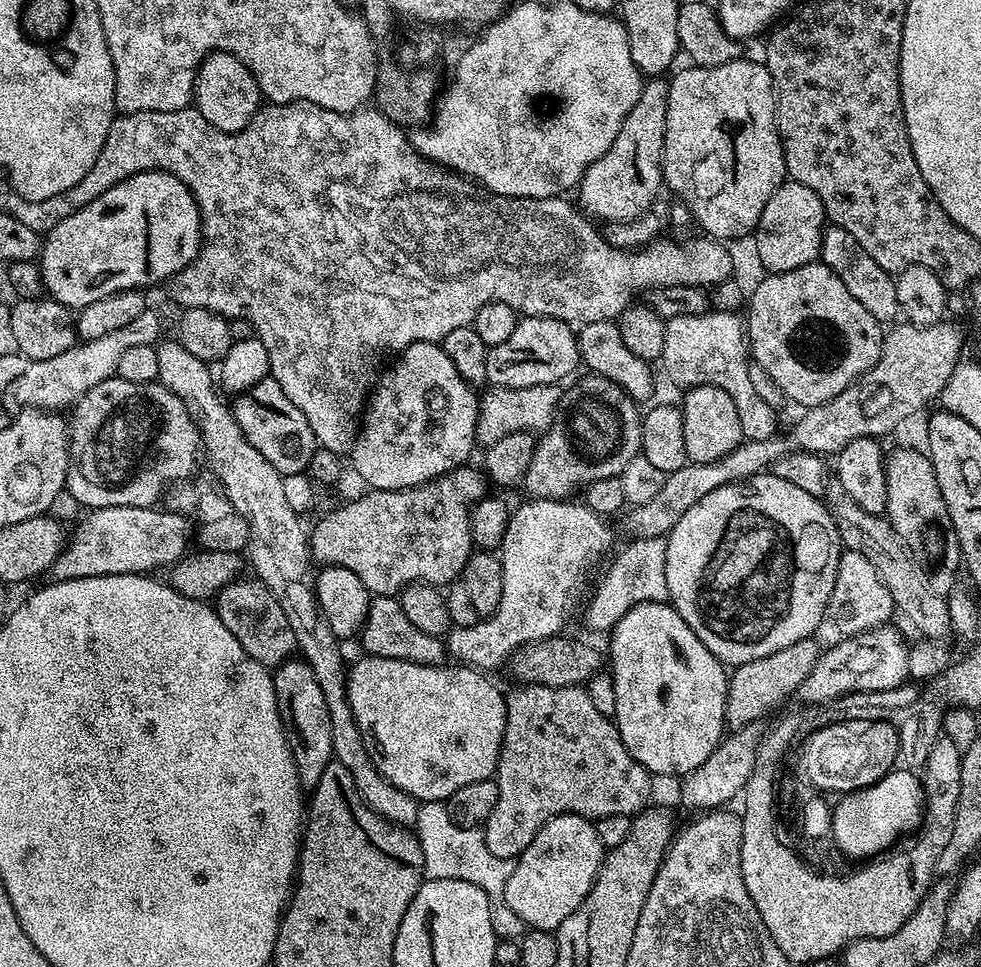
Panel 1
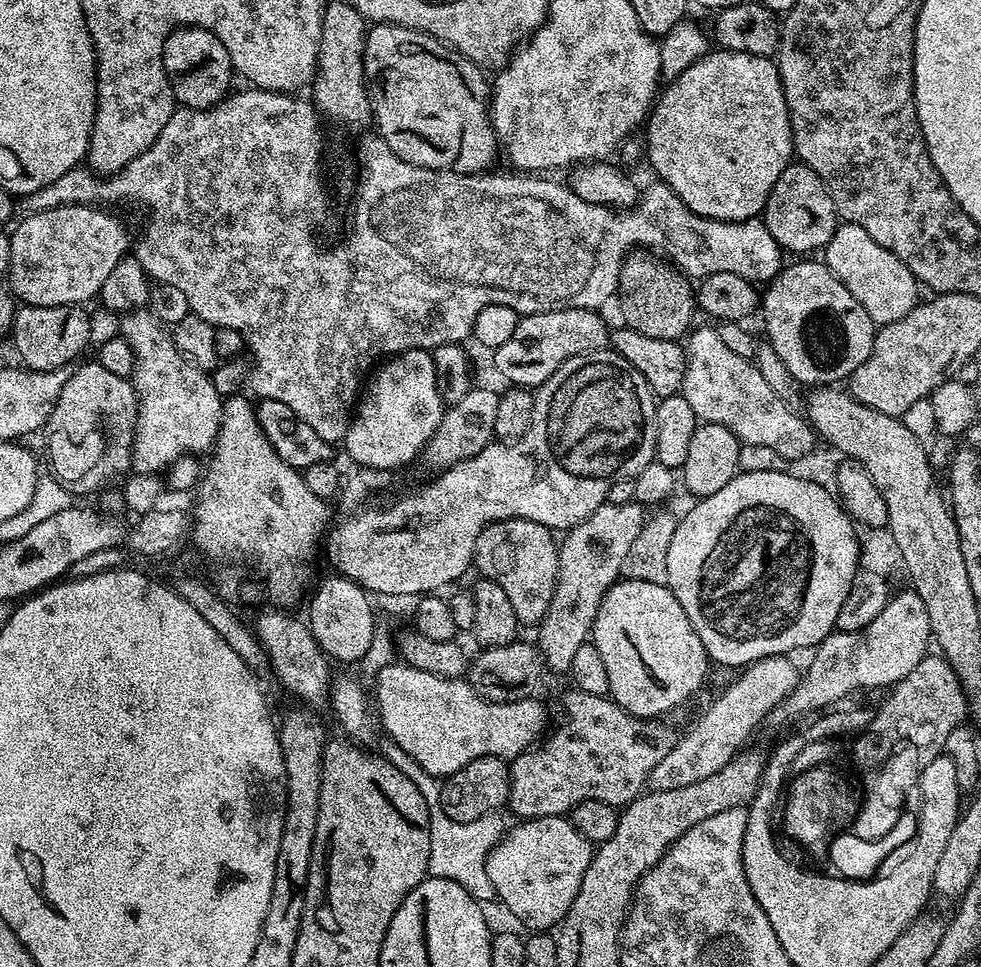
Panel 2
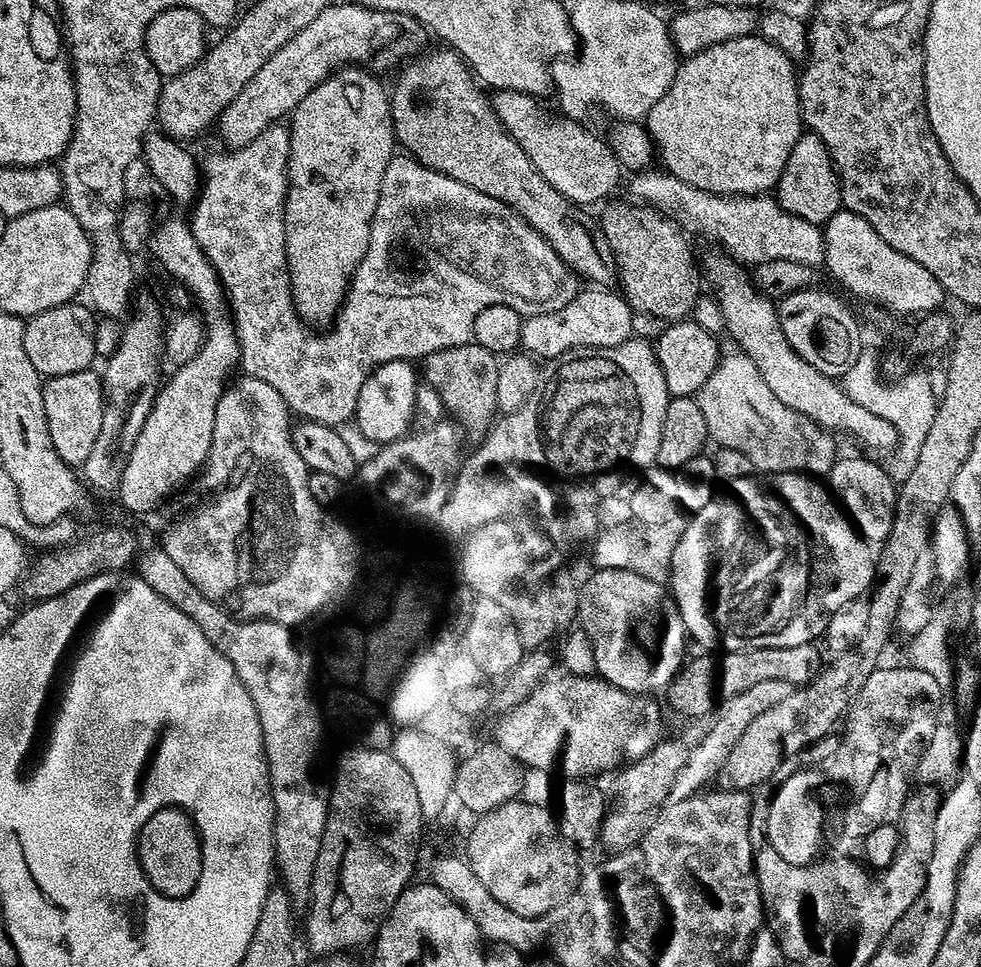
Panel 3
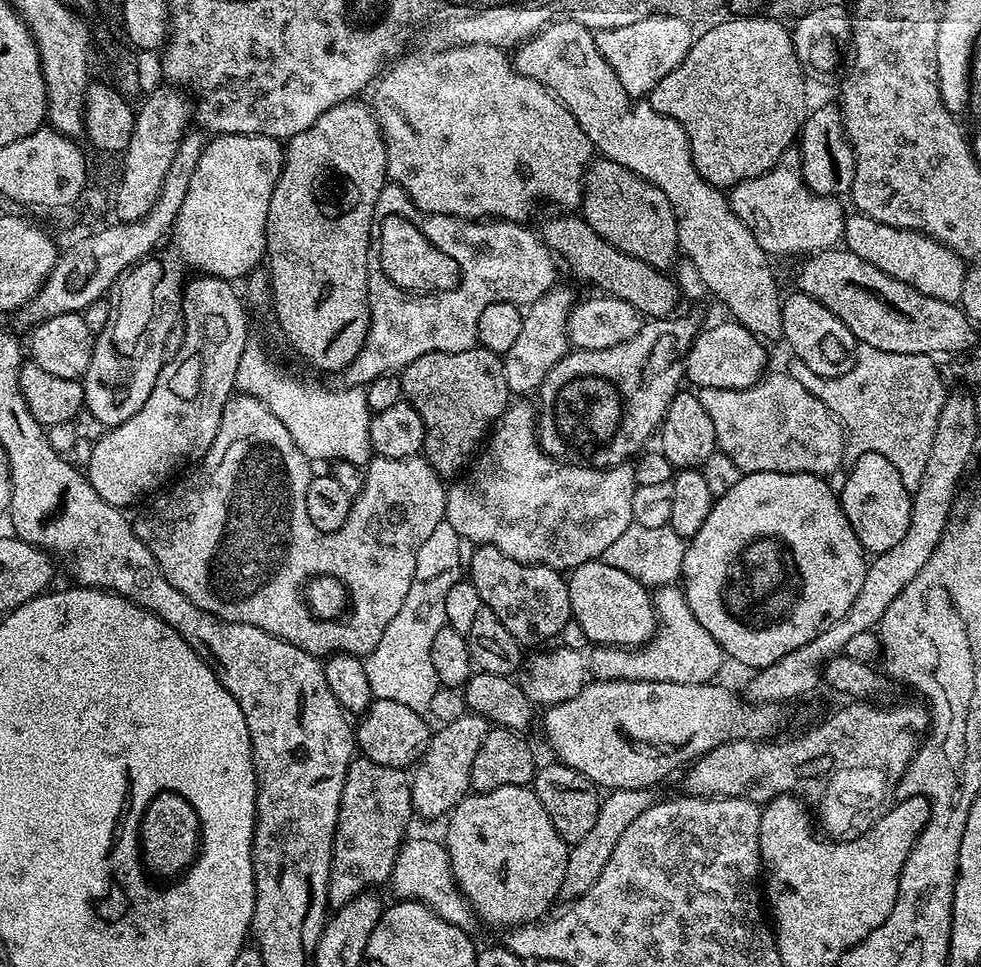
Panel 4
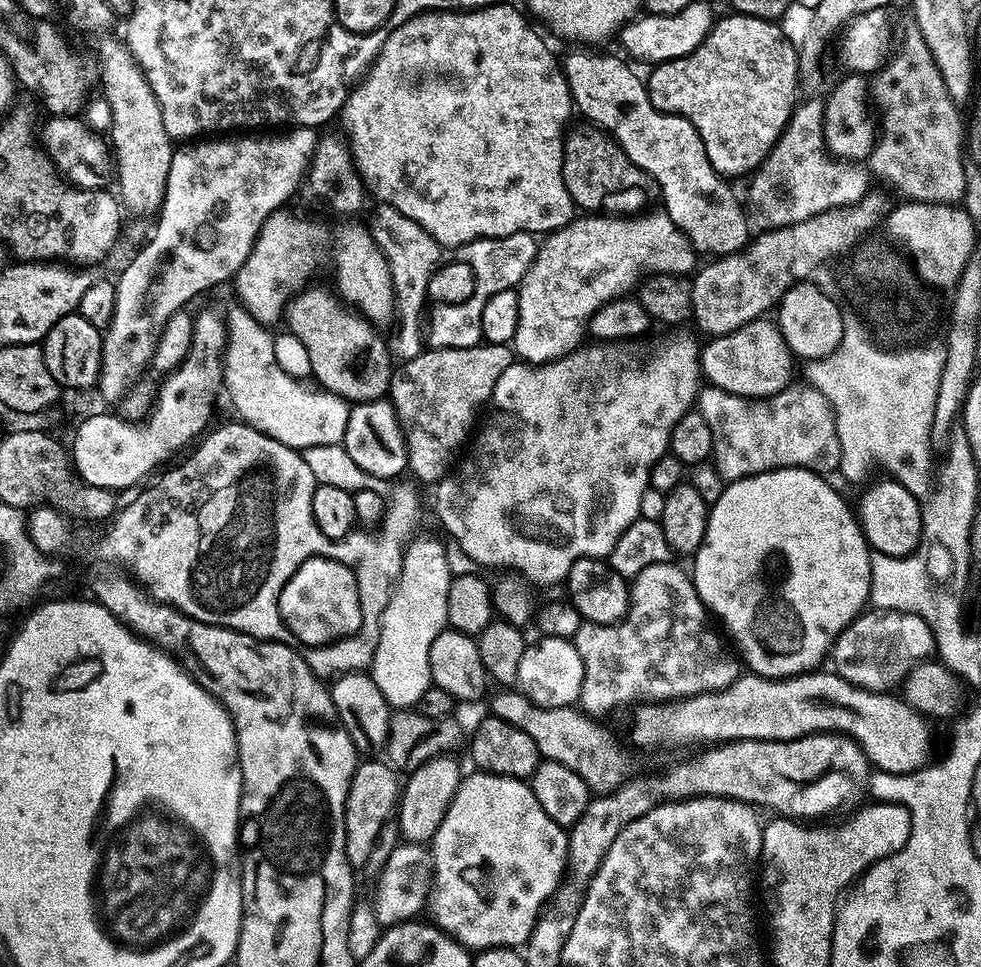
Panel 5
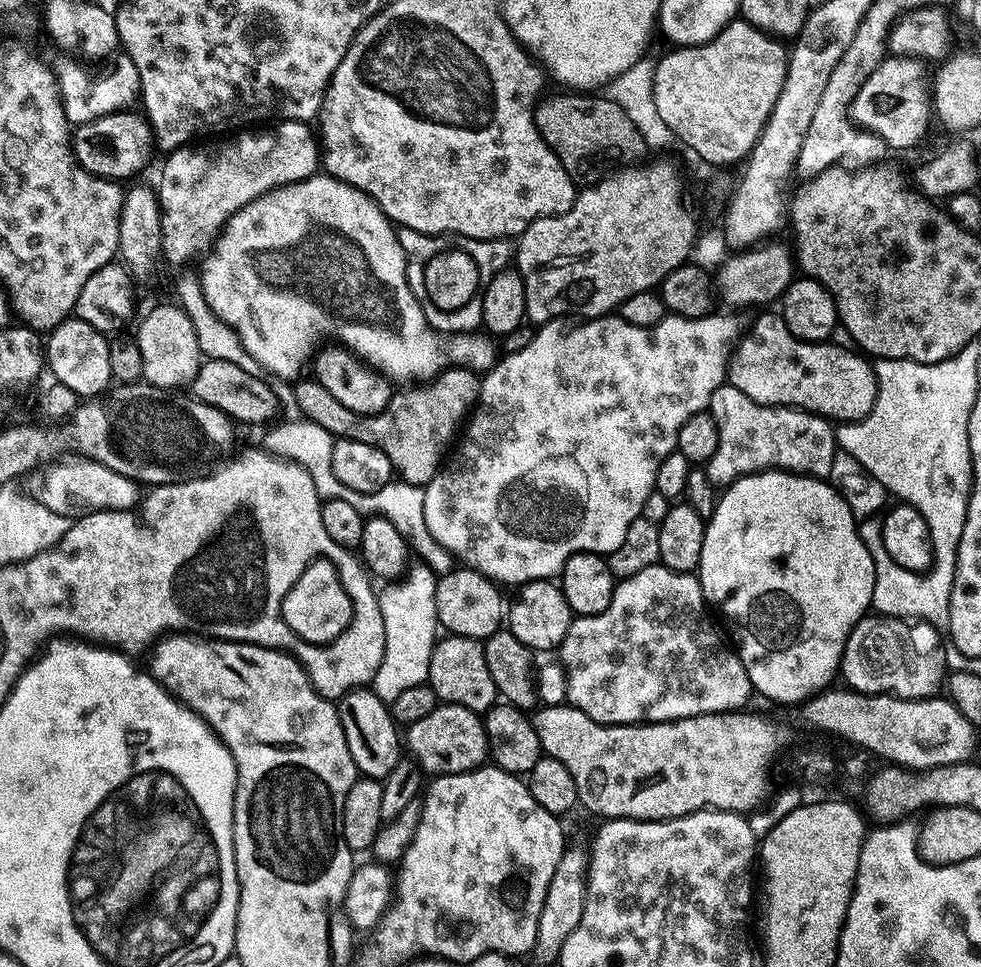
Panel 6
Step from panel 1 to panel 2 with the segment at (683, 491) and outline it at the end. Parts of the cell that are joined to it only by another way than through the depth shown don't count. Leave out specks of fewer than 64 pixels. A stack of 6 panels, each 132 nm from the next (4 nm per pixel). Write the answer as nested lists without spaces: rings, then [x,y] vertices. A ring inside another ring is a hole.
[[[605,502],[598,506],[598,510],[594,510],[594,514],[590,514],[590,518],[567,529],[565,536],[568,537],[559,541],[560,565],[556,589],[550,598],[549,609],[538,625],[538,647],[544,655],[545,665],[551,671],[553,668],[556,672],[567,673],[574,653],[583,644],[589,643],[598,606],[602,606],[606,590],[610,590],[610,586],[621,579],[622,558],[626,558],[631,543],[645,526],[644,512],[646,508],[643,504]]]

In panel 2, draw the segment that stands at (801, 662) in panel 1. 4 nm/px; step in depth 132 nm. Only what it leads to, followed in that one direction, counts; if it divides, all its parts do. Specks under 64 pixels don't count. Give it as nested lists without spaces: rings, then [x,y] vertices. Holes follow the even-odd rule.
[[[787,655],[767,656],[755,660],[739,673],[733,684],[724,688],[724,693],[697,718],[688,733],[677,739],[676,747],[654,766],[648,784],[657,792],[662,790],[678,790],[691,786],[693,782],[702,782],[702,778],[710,778],[710,774],[718,774],[726,762],[730,762],[749,743],[752,731],[759,724],[763,725],[770,710],[782,702],[792,689],[794,675],[792,664]]]

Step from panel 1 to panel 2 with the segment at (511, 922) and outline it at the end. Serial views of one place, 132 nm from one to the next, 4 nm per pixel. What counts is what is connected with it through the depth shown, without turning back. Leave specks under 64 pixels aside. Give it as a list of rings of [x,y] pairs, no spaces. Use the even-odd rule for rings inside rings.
[[[385,743],[382,749],[384,759],[402,769],[406,778],[410,778],[418,786],[418,790],[426,798],[428,803],[428,817],[430,818],[430,862],[428,863],[429,873],[438,878],[446,878],[450,882],[458,882],[475,898],[481,902],[496,900],[496,891],[490,882],[490,874],[486,874],[486,862],[493,848],[500,843],[505,831],[503,815],[493,814],[474,818],[474,822],[454,822],[442,810],[440,805],[440,784],[437,777],[427,776],[425,772],[401,750],[397,744]]]

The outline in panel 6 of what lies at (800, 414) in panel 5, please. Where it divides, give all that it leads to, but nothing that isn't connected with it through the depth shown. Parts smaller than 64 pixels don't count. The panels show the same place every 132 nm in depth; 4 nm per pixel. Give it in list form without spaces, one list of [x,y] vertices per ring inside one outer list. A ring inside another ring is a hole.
[[[731,382],[714,390],[707,411],[711,412],[714,422],[718,422],[720,431],[718,450],[714,450],[714,458],[710,458],[706,465],[714,485],[727,486],[743,476],[769,470],[827,478],[830,466],[834,466],[838,445],[833,425],[813,412],[759,404],[754,398],[746,398],[746,394]]]

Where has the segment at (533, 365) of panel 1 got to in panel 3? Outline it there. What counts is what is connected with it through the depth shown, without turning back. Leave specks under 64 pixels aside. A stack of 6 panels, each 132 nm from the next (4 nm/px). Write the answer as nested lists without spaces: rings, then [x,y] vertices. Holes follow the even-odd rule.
[[[588,286],[579,292],[562,310],[538,314],[525,319],[520,348],[525,353],[547,362],[575,348],[609,348],[633,339],[634,313],[619,291],[608,292],[604,286]],[[541,356],[541,357],[540,357]]]

